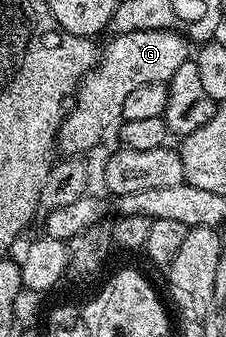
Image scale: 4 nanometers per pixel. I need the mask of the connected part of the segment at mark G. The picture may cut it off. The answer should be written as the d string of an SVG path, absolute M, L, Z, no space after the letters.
M135 30L118 32L103 44L103 51L91 71L77 85L75 99L57 129L56 147L62 153L77 158L89 152L101 140L101 135L122 119L121 107L131 90L139 83L167 82L183 62L190 59L190 41L180 32L171 30Z

